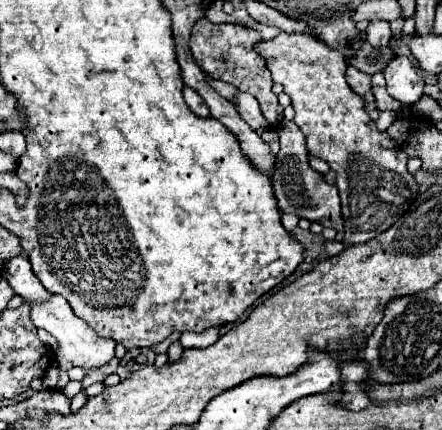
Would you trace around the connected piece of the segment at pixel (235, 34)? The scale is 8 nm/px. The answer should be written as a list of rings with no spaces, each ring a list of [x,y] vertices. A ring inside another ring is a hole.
[[[201,18],[191,32],[191,52],[199,68],[211,78],[233,84],[241,92],[249,92],[259,100],[261,114],[271,126],[279,126],[283,120],[283,108],[277,102],[277,96],[271,92],[273,80],[271,72],[265,66],[265,60],[257,54],[255,46],[263,42],[257,30],[241,24],[213,24],[207,18]]]

